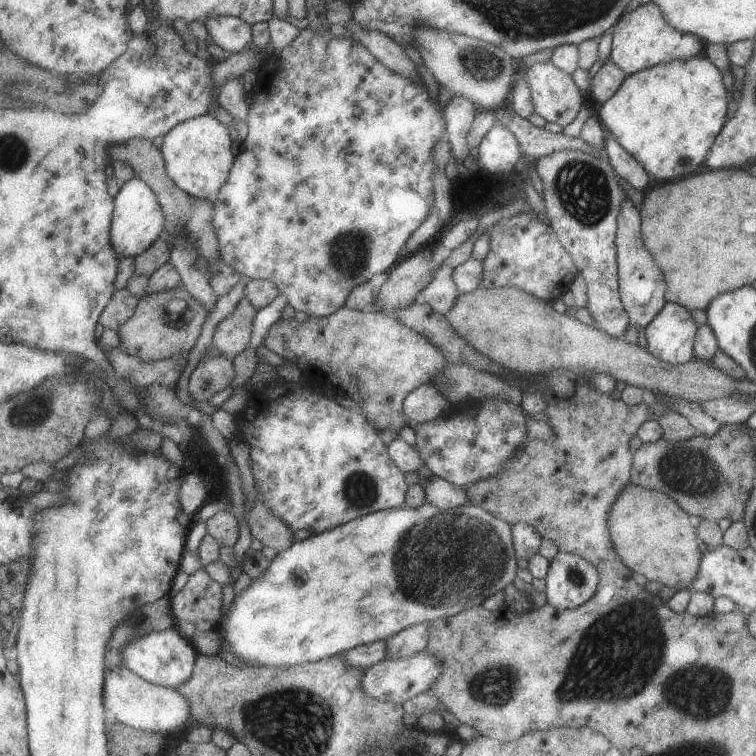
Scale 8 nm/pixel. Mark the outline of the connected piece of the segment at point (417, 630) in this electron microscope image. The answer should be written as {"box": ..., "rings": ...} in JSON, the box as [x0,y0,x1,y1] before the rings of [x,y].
{"box":[387,621,431,658],"rings":[[[426,621],[409,626],[395,638],[391,638],[387,644],[389,658],[406,658],[417,652],[426,651],[431,639],[431,623],[431,621]]]}

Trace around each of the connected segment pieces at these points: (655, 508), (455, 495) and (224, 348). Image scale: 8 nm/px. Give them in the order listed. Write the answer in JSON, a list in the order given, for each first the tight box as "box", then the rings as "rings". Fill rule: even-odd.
[{"box":[607,483,702,588],"rings":[[[630,483],[611,504],[607,523],[613,549],[630,572],[668,588],[689,588],[702,556],[698,548],[700,541],[695,520],[671,498],[657,490],[639,488]]]},{"box":[424,475,469,509],"rings":[[[436,475],[425,482],[424,490],[428,502],[439,509],[461,508],[461,506],[467,506],[469,502],[469,494],[466,489],[451,484]]]},{"box":[212,294,258,360],"rings":[[[245,294],[235,314],[219,323],[212,342],[214,348],[231,360],[237,358],[243,350],[247,350],[258,311]]]}]

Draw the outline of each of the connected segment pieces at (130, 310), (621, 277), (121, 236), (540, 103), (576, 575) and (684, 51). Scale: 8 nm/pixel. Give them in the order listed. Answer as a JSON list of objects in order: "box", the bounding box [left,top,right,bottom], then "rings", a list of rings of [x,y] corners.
[{"box":[100,288,140,331],"rings":[[[128,288],[118,289],[106,306],[100,318],[100,323],[105,328],[118,331],[134,314],[140,298],[137,298]]]},{"box":[614,197,666,328],"rings":[[[623,197],[616,218],[617,228],[614,240],[616,246],[616,263],[618,272],[618,293],[622,307],[628,314],[628,322],[645,328],[650,320],[661,310],[666,303],[664,299],[665,281],[660,268],[649,256],[645,246],[641,246],[641,234],[639,234],[639,212],[629,197]]]},{"box":[112,174,166,258],"rings":[[[137,174],[126,183],[114,198],[116,209],[112,222],[112,243],[120,258],[133,257],[143,254],[158,239],[163,238],[166,232],[166,214],[154,188]]]},{"box":[525,61,583,125],"rings":[[[551,61],[536,63],[525,71],[528,72],[536,112],[547,123],[569,125],[583,102],[571,76],[553,66]]]},{"box":[545,552,598,610],"rings":[[[558,552],[550,560],[545,576],[546,603],[557,609],[573,610],[589,601],[598,589],[598,571],[585,559]]]},{"box":[609,1,701,76],"rings":[[[648,1],[630,12],[624,12],[612,29],[612,44],[609,60],[615,63],[626,76],[659,63],[694,57],[701,52],[701,42],[693,34],[681,34],[667,26],[659,8]]]}]

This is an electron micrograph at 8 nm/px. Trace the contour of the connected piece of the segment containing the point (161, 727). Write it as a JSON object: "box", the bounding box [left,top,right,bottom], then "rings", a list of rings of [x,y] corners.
{"box":[105,665,194,734],"rings":[[[125,665],[115,666],[106,674],[105,707],[111,717],[125,726],[145,732],[159,732],[167,734],[185,731],[194,722],[189,698],[176,690],[148,682],[126,668]]]}

